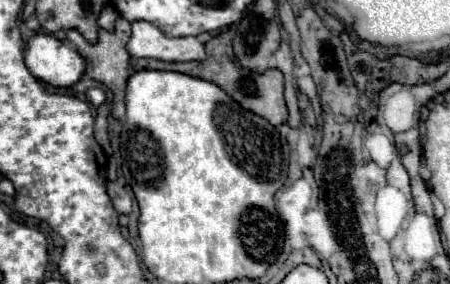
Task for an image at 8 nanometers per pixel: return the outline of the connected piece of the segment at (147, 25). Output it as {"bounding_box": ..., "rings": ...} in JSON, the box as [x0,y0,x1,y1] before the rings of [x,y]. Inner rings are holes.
{"bounding_box":[127,22,205,62],"rings":[[[133,22],[131,40],[127,50],[131,56],[157,58],[165,62],[185,62],[185,60],[205,60],[205,48],[195,36],[169,38],[151,22]]]}

